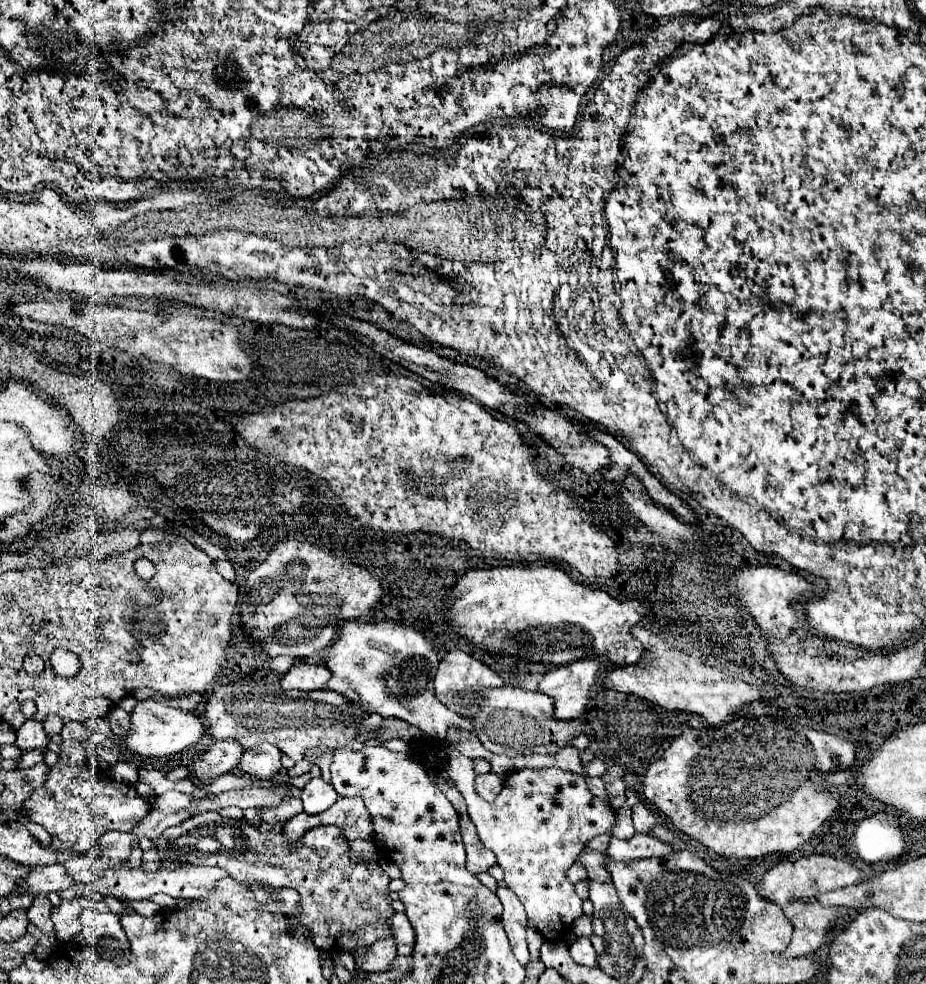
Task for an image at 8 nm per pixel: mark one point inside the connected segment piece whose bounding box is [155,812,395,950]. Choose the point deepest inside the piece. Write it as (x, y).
(342, 901)

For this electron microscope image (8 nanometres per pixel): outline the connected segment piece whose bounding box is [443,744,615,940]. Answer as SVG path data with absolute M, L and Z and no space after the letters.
M443 744L445 758L449 764L449 776L463 794L467 802L467 812L471 822L477 828L479 840L497 856L497 864L505 872L505 884L509 890L517 894L517 898L523 902L527 910L527 920L529 928L535 928L543 934L545 940L563 940L571 930L573 920L583 916L581 910L581 898L575 894L575 886L567 878L567 870L571 864L577 860L577 856L583 852L585 844L599 836L607 834L613 824L615 824L615 812L611 806L603 804L599 798L595 798L585 782L583 774L573 774L565 772L561 768L541 768L541 770L513 770L507 774L503 790L499 794L499 800L495 802L485 802L473 786L475 780L475 770L473 766L467 766L469 758L465 758L455 746Z

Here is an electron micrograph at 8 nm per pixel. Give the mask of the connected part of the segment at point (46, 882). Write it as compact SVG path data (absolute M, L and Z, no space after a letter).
M61 864L51 866L29 866L29 874L19 882L19 888L29 894L49 894L71 888L75 882L65 874Z

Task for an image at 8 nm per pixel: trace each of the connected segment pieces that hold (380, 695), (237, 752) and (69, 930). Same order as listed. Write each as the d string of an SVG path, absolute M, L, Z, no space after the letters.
M343 622L339 630L337 642L329 648L327 656L323 658L323 666L331 670L331 678L325 686L325 690L333 690L337 694L343 694L351 704L359 706L365 714L379 714L383 718L397 718L411 726L417 726L419 730L427 732L427 736L439 736L445 740L445 732L449 726L461 726L473 730L471 722L463 720L449 708L445 708L435 698L433 678L437 672L437 652L433 650L431 642L417 632L415 628L393 624L393 622L375 622L375 624L363 624L363 622Z
M221 740L215 742L209 752L201 754L191 766L189 772L193 778L197 778L199 782L203 782L205 778L215 778L221 774L231 772L237 762L241 760L241 746L237 746L237 742L233 740Z
M75 898L73 902L61 902L51 910L51 920L55 924L57 940L71 940L81 932L79 914L89 908L87 898Z

